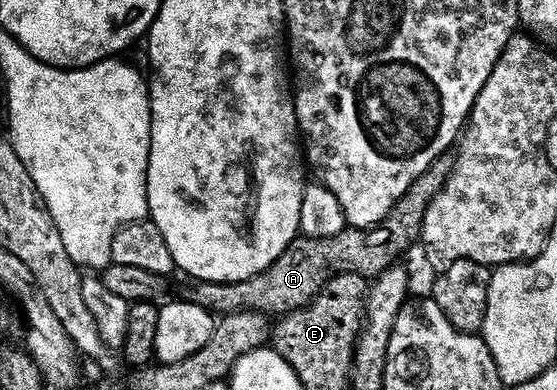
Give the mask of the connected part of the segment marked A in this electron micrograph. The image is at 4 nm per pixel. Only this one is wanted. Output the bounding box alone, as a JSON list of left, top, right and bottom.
[181,152,455,315]

